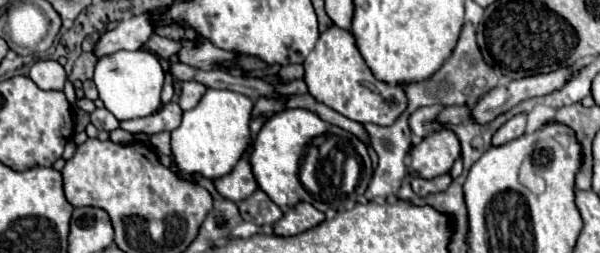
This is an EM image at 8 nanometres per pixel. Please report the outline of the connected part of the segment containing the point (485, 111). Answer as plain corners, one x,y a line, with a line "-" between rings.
565,66
565,68
559,68
549,74
527,76
521,80
511,80
505,86
497,86
497,88
489,90
483,96
483,100
471,108
473,118
475,118
475,122
483,122
483,124
491,122
493,118
511,110
513,106
517,106
519,102
523,102
527,98
545,96
555,90
561,90
573,78
573,74
575,74
575,70
571,66

